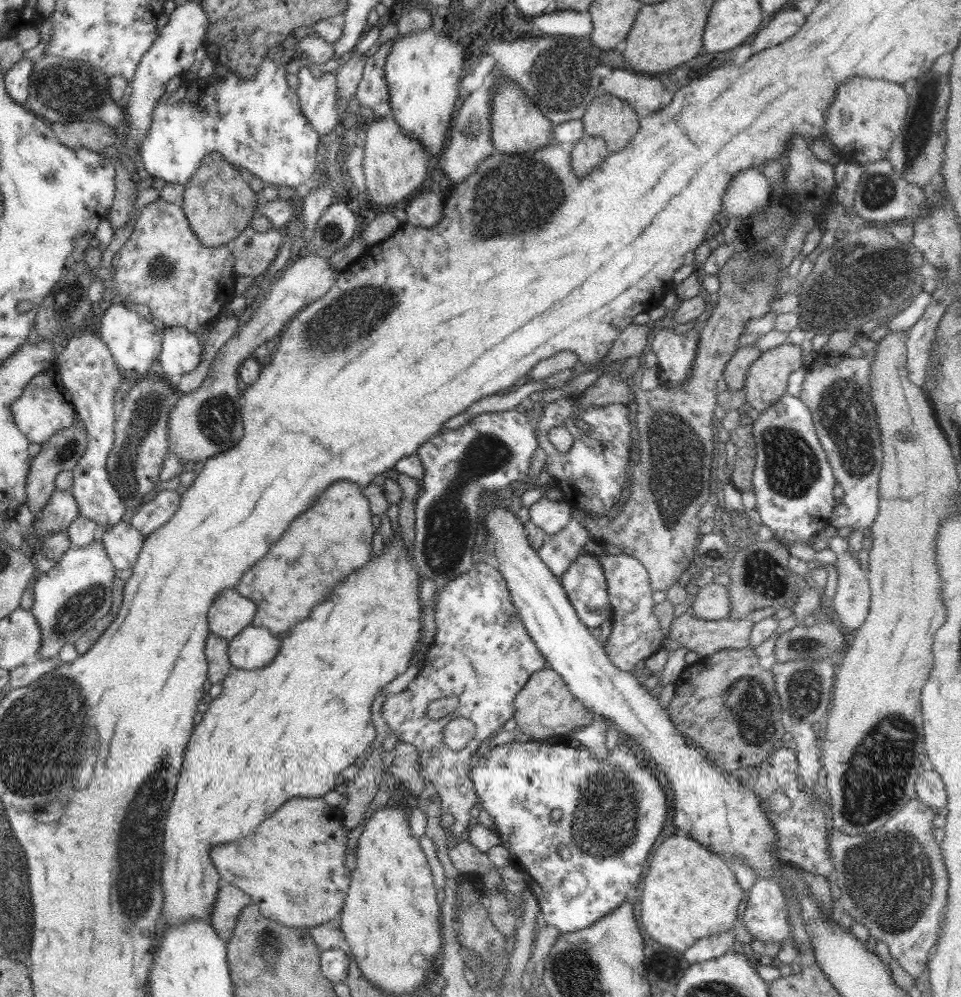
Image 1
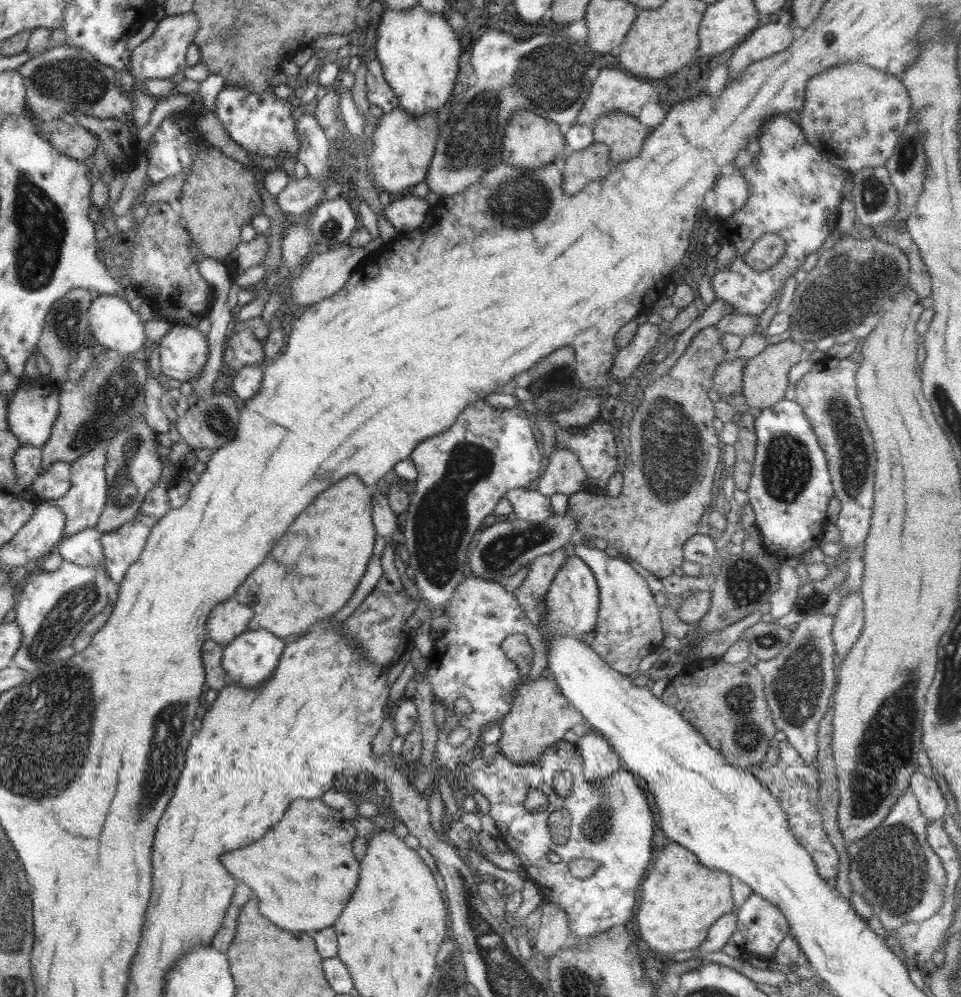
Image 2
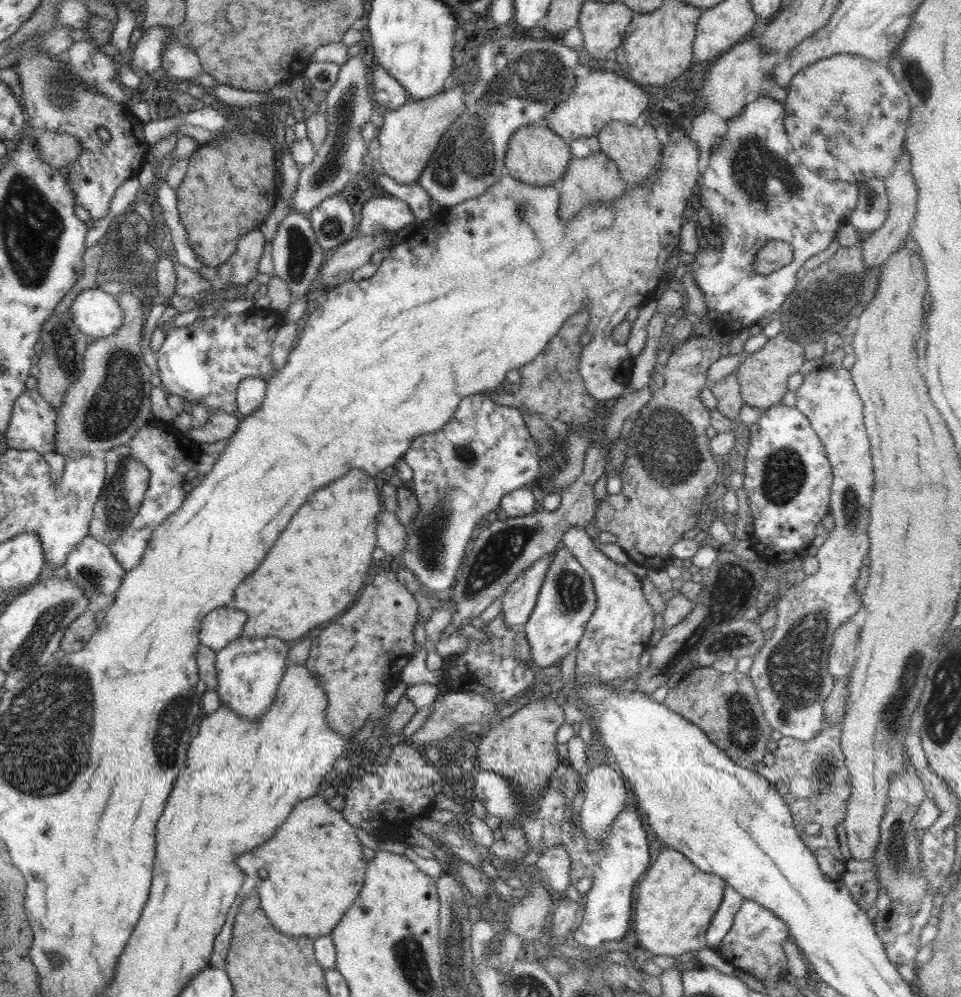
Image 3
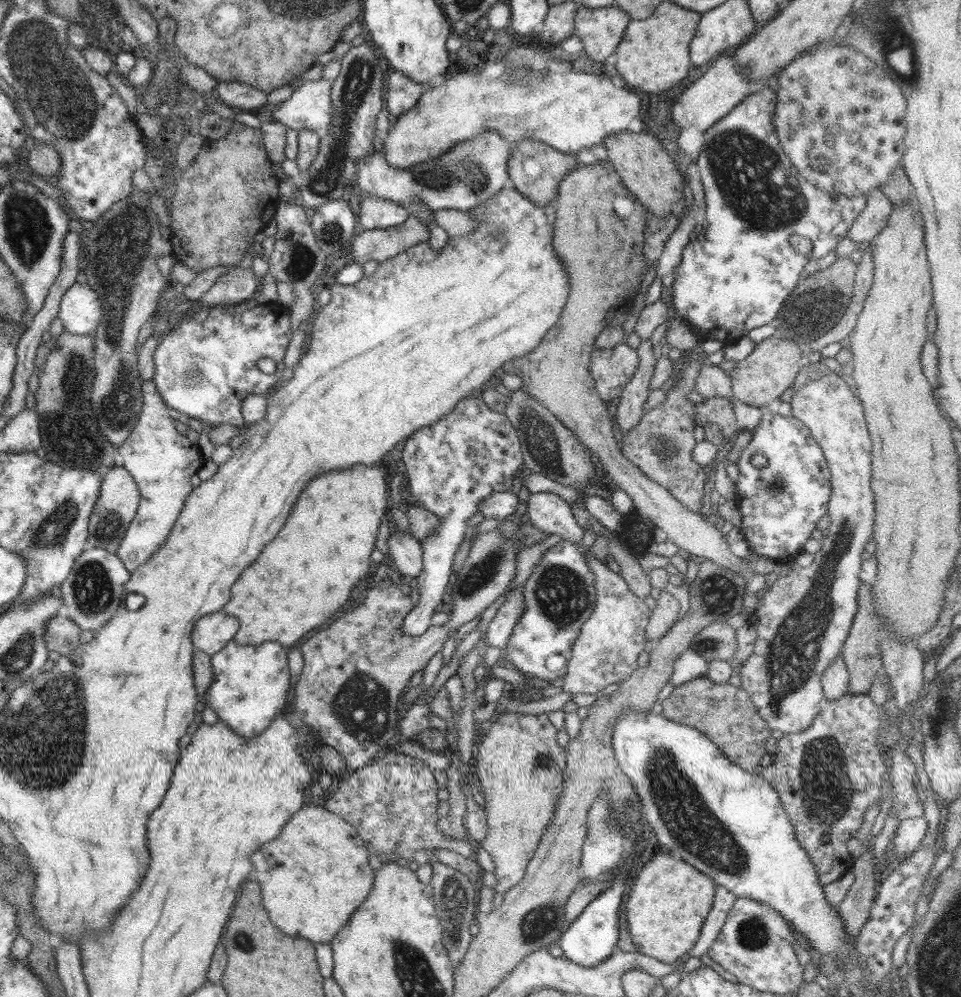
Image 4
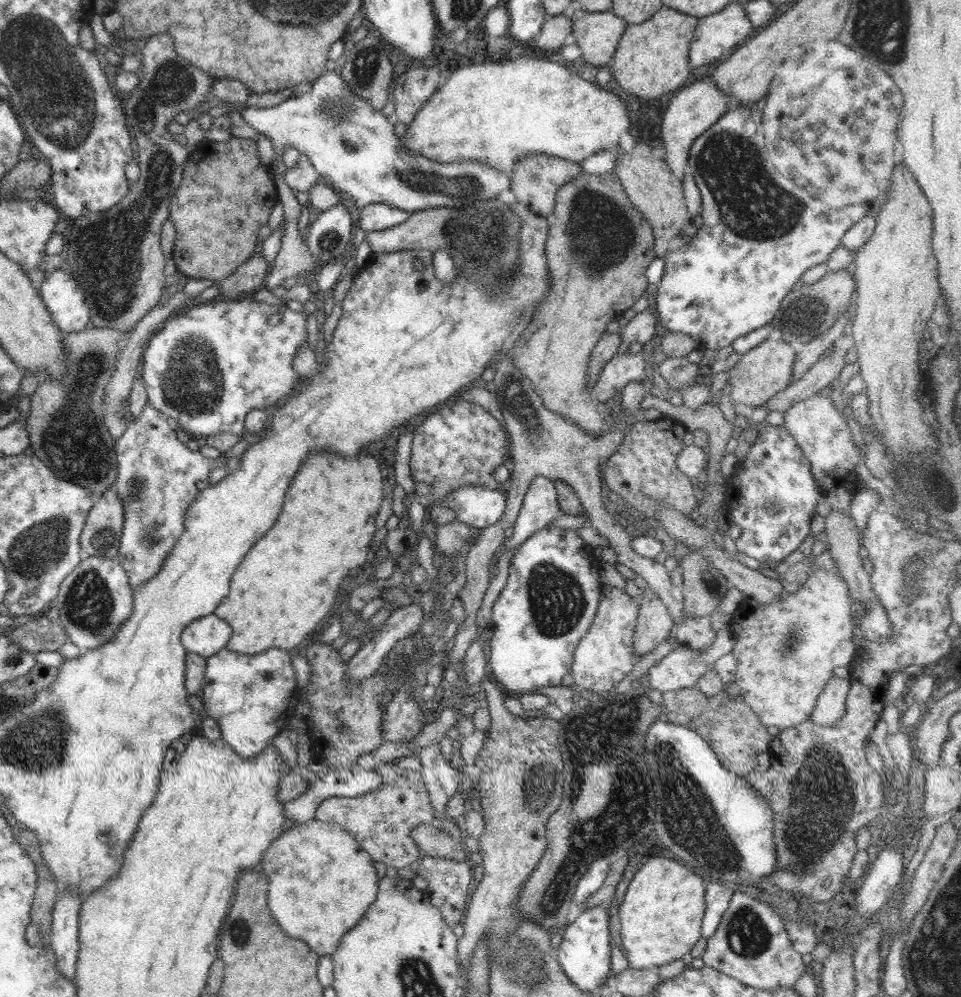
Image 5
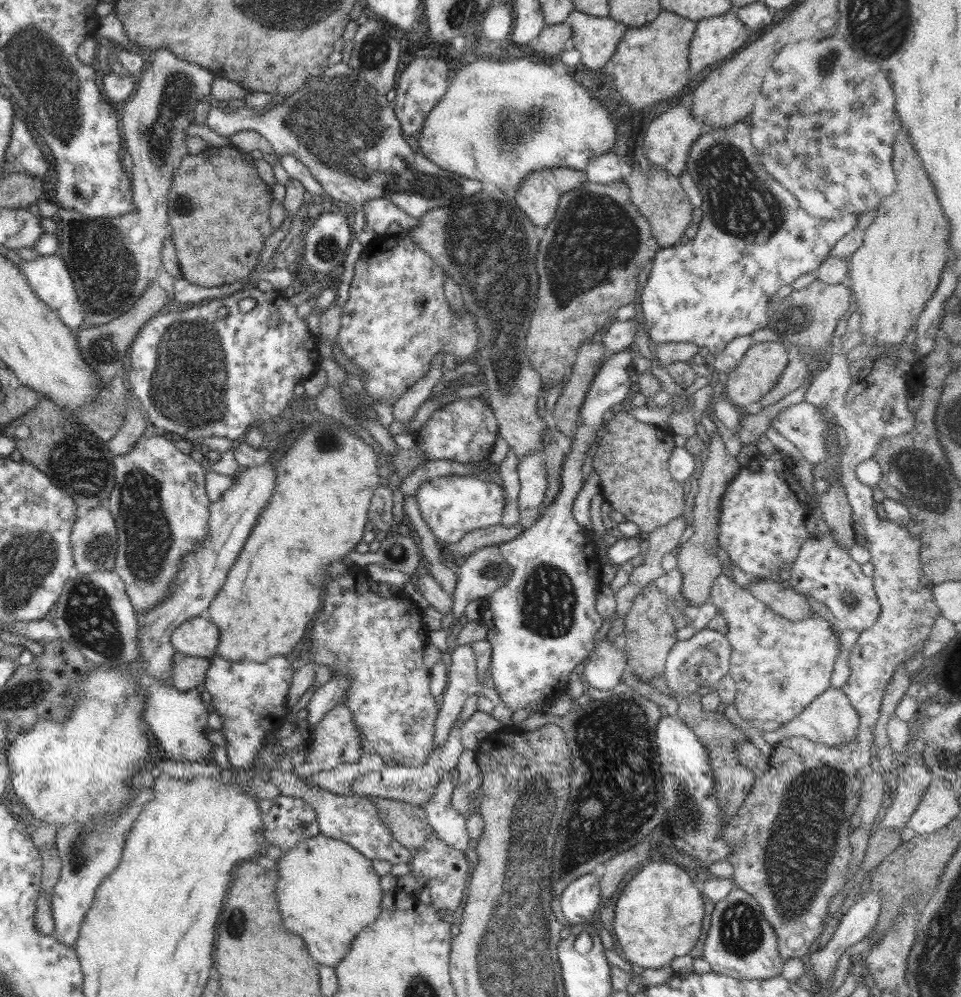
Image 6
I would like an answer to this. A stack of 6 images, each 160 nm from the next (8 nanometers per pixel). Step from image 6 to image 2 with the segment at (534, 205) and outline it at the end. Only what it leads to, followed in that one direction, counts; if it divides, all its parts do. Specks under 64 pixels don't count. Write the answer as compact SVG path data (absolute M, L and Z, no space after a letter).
M519 110L507 122L505 135L502 139L502 160L508 166L520 170L534 170L542 168L558 159L563 159L565 136L560 132L559 125L550 119L530 112Z

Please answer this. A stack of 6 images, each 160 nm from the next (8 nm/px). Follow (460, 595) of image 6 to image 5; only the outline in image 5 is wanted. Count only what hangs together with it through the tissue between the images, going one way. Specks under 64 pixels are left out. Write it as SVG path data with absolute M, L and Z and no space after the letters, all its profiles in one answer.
M542 476L532 480L528 492L524 495L521 509L519 510L513 535L504 540L498 548L498 555L516 549L537 530L548 527L556 518L564 514L558 506L556 488L554 483Z

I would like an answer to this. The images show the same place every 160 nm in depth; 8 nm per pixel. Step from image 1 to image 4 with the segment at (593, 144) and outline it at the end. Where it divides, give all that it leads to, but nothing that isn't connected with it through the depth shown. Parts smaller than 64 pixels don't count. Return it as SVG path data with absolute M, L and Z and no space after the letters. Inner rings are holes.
M608 160L598 161L588 166L579 164L570 171L561 181L554 198L555 223L553 224L554 252L566 266L570 278L570 296L564 305L558 322L548 329L540 344L528 354L511 358L504 362L504 372L516 374L522 378L522 390L533 399L542 403L542 406L558 420L563 426L570 429L577 440L587 448L590 454L598 456L608 478L632 498L635 512L647 516L655 526L666 532L669 542L676 544L678 549L693 559L710 561L722 568L729 568L731 572L741 574L750 580L754 576L750 565L737 558L729 549L725 536L720 531L720 525L715 520L704 519L696 511L688 510L672 493L648 479L635 464L632 464L624 455L614 438L611 418L608 415L605 401L597 393L594 379L590 374L591 354L595 346L596 337L607 327L606 314L614 304L628 303L640 292L640 283L645 272L645 256L643 255L646 223L648 223L648 210L645 209L636 195L629 191L616 172L614 165ZM624 196L632 200L634 210L628 218L620 218L614 210L614 198Z

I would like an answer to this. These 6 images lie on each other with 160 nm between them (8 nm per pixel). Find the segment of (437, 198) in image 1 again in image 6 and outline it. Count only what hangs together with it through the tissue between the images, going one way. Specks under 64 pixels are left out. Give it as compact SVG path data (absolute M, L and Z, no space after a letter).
M372 199L363 204L366 215L366 228L374 230L377 235L386 236L387 228L398 224L403 229L418 227L417 218L410 217L390 199Z

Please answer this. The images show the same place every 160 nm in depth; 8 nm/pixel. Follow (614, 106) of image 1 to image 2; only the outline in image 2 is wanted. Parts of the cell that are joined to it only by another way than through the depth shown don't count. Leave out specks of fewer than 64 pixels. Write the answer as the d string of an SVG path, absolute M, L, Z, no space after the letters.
M613 110L597 118L592 130L594 140L609 148L612 162L622 162L639 155L652 128L644 126L637 117Z

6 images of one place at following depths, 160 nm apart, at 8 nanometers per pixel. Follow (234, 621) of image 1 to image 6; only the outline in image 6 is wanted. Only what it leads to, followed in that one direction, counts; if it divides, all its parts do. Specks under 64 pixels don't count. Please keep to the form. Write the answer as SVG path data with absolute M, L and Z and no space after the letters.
M206 615L185 620L171 636L172 646L182 654L210 659L219 641L218 627Z

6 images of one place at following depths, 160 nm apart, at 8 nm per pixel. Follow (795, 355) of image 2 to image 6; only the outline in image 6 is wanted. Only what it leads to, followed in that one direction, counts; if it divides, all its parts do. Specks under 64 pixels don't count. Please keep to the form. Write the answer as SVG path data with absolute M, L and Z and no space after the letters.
M755 342L746 351L738 366L732 372L727 373L728 380L723 397L742 410L751 402L760 401L766 393L774 388L791 355L792 349L783 342Z

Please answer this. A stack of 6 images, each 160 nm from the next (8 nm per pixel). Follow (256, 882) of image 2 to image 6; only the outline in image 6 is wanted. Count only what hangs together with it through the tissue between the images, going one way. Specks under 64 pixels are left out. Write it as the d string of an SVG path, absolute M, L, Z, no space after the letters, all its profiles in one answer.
M322 833L312 838L303 838L294 848L283 851L286 853L282 853L276 861L279 879L274 894L284 918L284 926L302 936L310 956L318 964L335 968L346 957L351 942L380 915L383 898L380 876L374 871L371 860L353 846Z

